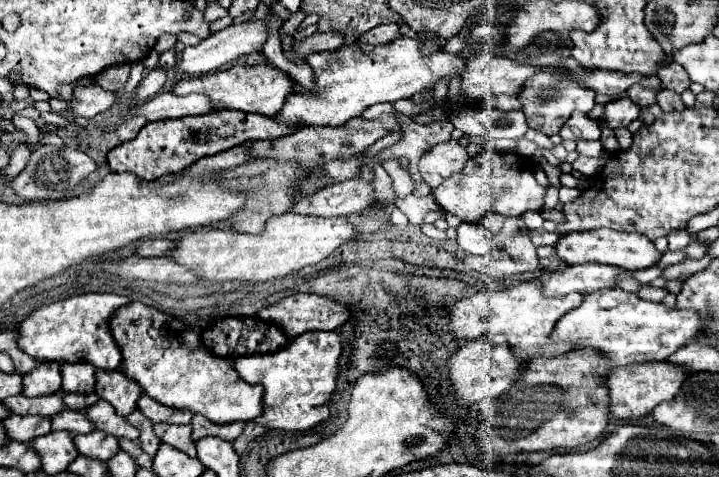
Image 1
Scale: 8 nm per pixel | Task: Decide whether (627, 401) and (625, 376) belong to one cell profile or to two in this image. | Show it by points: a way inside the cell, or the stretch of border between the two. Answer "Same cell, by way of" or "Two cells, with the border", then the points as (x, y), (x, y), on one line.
Same cell, by way of (625, 389)

